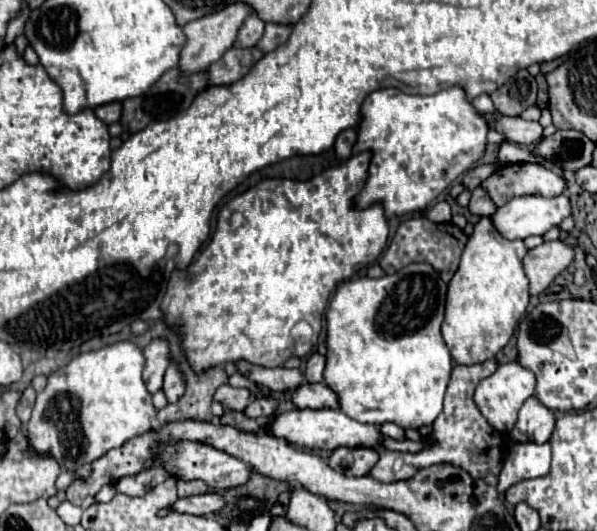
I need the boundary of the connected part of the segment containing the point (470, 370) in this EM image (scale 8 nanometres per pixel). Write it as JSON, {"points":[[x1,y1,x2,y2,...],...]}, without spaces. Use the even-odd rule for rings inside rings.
{"points":[[489,359,479,365,455,365,451,373,451,381,447,385,445,393,445,409,433,423,433,431,423,439,423,449,419,453,401,453,403,465,399,467,399,451,387,451,381,449,381,459,379,463,369,471,371,477,383,483,399,481,399,479,409,479,413,477,419,469,429,467,429,465,439,465,439,463,451,463,453,467,463,467,467,473,471,473,477,479,485,479,491,485,497,485,499,471,503,469,503,457,505,451,509,449,507,445,507,435,493,429,493,425,481,415,473,401,475,387,495,373,499,367,497,359]]}

